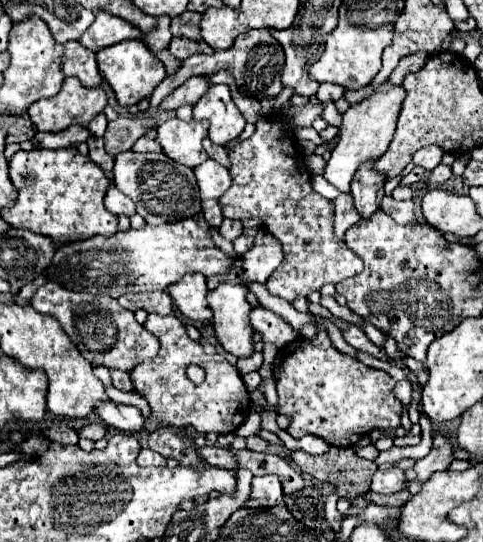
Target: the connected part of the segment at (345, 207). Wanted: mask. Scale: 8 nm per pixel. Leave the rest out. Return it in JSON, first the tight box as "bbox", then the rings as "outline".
{"bbox":[333,195,361,243],"outline":[[[341,195],[333,201],[333,205],[335,205],[335,237],[339,243],[343,243],[345,231],[361,219],[361,217],[357,217],[351,201],[353,201],[351,195]]]}

